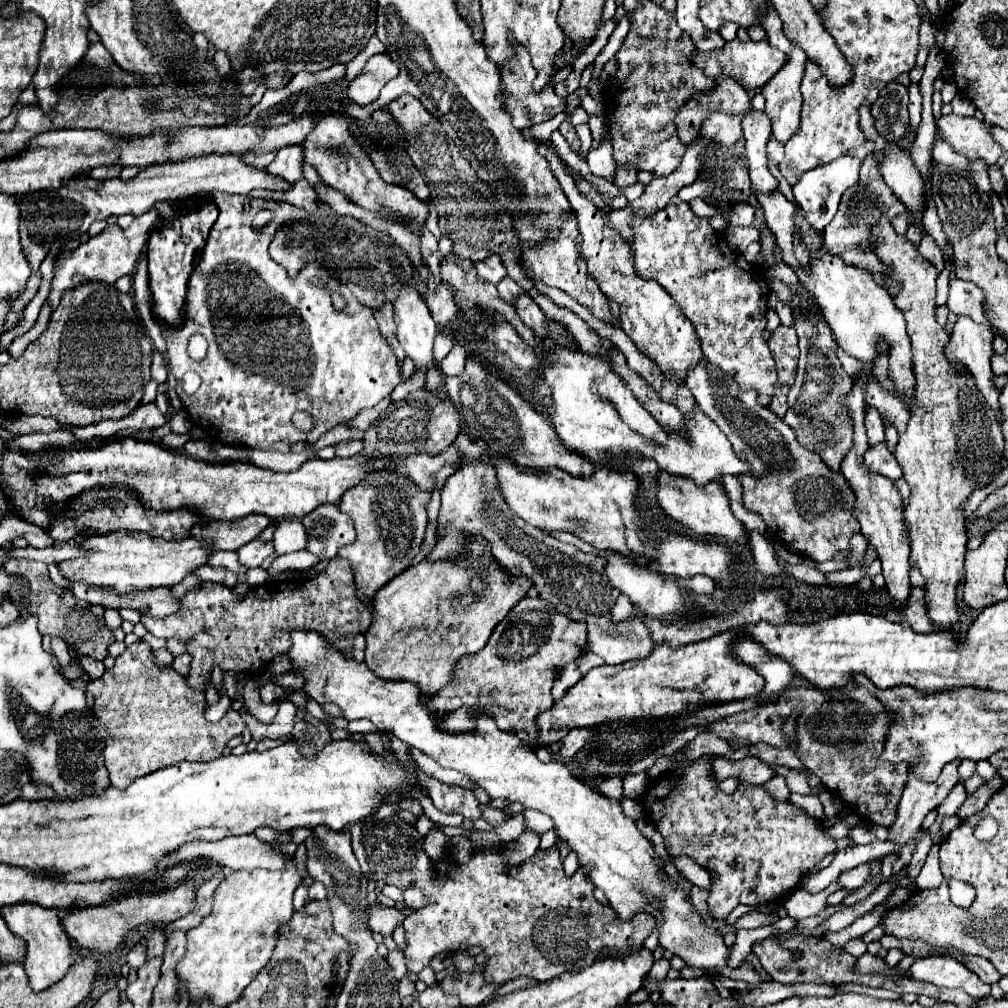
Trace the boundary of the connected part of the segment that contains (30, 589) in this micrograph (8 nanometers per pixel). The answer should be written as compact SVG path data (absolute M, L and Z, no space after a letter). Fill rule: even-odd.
M29 558L9 560L5 564L5 572L11 576L17 574L25 580L25 584L19 586L19 582L13 582L13 586L9 588L9 600L13 604L17 604L17 606L21 602L29 604L27 608L21 610L19 620L27 618L27 616L37 616L39 632L47 634L47 636L61 636L67 642L67 646L71 646L75 650L77 656L93 656L95 660L107 658L107 646L115 638L103 620L103 606L93 606L85 600L77 600L77 598L73 598L73 594L69 590L57 586L51 580L45 562L37 562L37 560L29 560Z

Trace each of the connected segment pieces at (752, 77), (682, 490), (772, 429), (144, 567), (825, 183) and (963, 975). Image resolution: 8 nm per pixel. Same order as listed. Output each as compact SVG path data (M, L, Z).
M731 40L725 42L725 46L721 50L711 50L709 54L705 52L695 52L691 56L691 62L701 68L709 78L719 78L719 76L733 76L747 92L751 90L759 90L761 86L765 86L765 82L785 64L785 54L781 50L777 50L775 46L771 46L767 40Z
M659 472L659 506L675 520L679 520L685 528L693 530L697 536L721 536L729 542L747 544L747 530L745 526L733 516L729 508L729 496L719 482L709 482L705 486L695 486L693 480Z
M705 356L701 362L697 362L697 368L689 370L685 376L685 386L693 392L699 408L721 428L721 432L729 438L739 458L751 462L753 472L761 478L751 476L739 476L743 484L743 506L763 518L769 532L781 540L787 548L803 552L817 564L833 560L837 554L843 554L847 566L849 566L849 538L859 532L857 518L853 516L853 492L849 490L849 484L845 484L845 478L841 472L829 470L825 462L821 462L821 456L805 450L797 442L797 434L793 428L789 428L781 418L777 418L769 408L759 406L757 392L747 390L743 392L737 388L737 382L729 378L729 374L721 374Z
M113 532L107 536L89 536L83 546L91 550L83 558L61 562L59 570L67 578L83 580L93 586L115 586L119 594L131 590L159 588L179 584L191 570L207 564L209 548L203 546L195 538L185 538L181 542L165 542L161 538L153 538L147 534L131 534L131 532Z
M849 154L825 164L825 166L817 166L815 170L809 170L805 172L799 182L793 186L793 196L795 196L795 202L801 206L803 214L805 214L805 220L815 228L815 230L823 230L835 216L837 212L837 206L841 202L841 196L843 192L853 186L857 182L857 174L859 174L859 168L861 168L861 162L859 158L853 158Z
M951 956L919 958L909 968L909 974L913 980L931 982L937 986L947 986L947 988L961 988L973 998L989 996L989 986L983 984L977 978L977 974L967 970L961 962L953 960Z

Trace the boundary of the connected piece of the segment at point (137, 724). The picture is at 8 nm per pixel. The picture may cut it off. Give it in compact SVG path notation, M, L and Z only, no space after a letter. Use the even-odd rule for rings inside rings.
M139 640L115 658L115 666L105 670L105 674L89 682L87 690L93 694L93 710L99 718L103 718L109 726L109 742L103 752L105 768L109 770L111 784L115 788L129 788L129 784L151 772L157 772L165 766L175 766L181 760L197 760L209 762L219 758L227 746L227 742L245 730L245 722L232 708L226 713L224 722L207 722L205 718L205 692L191 690L185 684L185 678L177 674L171 666L157 666L153 660L153 650L145 640Z

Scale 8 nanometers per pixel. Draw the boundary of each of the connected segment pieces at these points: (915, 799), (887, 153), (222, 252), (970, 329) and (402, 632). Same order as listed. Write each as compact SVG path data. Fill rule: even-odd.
M949 762L949 766L941 770L937 782L921 782L921 778L909 774L897 808L897 820L891 826L889 840L897 844L895 854L899 854L899 848L919 832L927 812L935 810L959 780L961 776L957 762Z
M863 104L859 116L861 116L861 130L865 132L867 140L875 142L875 154L881 158L881 174L885 178L885 184L893 190L897 198L901 198L901 202L913 214L913 222L921 220L925 210L923 180L917 168L913 166L909 152L903 152L893 142L885 142L885 138L877 134L869 104Z
M217 192L211 198L219 208L219 218L213 224L203 254L193 270L193 276L189 278L185 324L181 328L163 328L163 338L169 350L169 368L177 378L177 396L181 398L193 424L211 440L221 444L289 452L289 444L315 442L323 432L337 424L345 424L359 410L371 408L379 400L387 398L401 382L401 368L391 346L379 332L373 310L363 306L347 286L333 280L317 262L305 264L295 280L287 278L287 270L273 262L267 252L273 230L269 230L269 224L261 230L255 230L251 224L251 218L259 210L273 212L273 228L287 222L297 222L297 218L309 220L309 212L285 202L255 198L251 200L251 216L243 218L241 210L247 196ZM319 280L323 280L325 286L319 286ZM333 290L339 290L347 300L347 308L343 312L333 310ZM193 334L201 334L209 342L207 356L201 362L191 360L187 354L187 342ZM191 370L201 376L201 386L195 394L187 394L183 390L183 374ZM297 410L305 410L315 420L315 426L309 432L293 426L291 416Z
M957 316L957 322L955 322L955 328L953 328L953 334L945 346L945 354L947 358L957 364L961 362L977 380L977 390L985 396L987 404L999 412L999 390L993 386L993 372L991 372L991 356L993 356L993 348L991 348L991 342L993 342L995 334L991 330L991 324L989 322L983 322L983 324L977 324L973 322L973 318L969 316Z
M473 538L465 560L423 560L387 582L387 586L381 588L373 598L373 624L365 632L365 664L379 678L407 680L417 684L421 690L421 702L425 704L441 688L455 682L457 662L463 656L481 652L493 628L531 588L531 582L525 578L513 578L511 584L505 584L507 574L497 564L489 564L489 558L489 546ZM483 568L485 578L477 574ZM467 590L481 592L483 600L471 606L461 606L457 596Z

